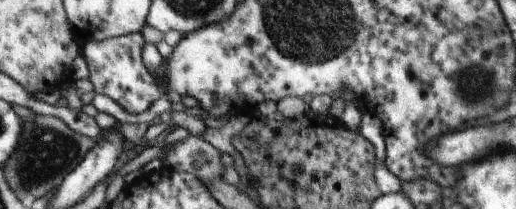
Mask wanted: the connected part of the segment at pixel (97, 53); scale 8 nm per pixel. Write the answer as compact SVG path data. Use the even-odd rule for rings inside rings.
M140 32L102 41L90 40L82 43L82 56L88 65L89 80L92 82L95 92L108 95L128 113L142 113L156 99L163 96L151 71L146 69L142 61L141 51L144 44Z

